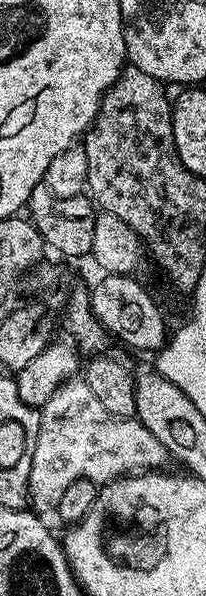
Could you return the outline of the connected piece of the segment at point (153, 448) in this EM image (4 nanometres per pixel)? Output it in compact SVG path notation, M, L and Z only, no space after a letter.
M85 378L67 380L40 410L42 428L36 437L36 449L32 451L30 474L29 502L35 512L53 512L74 481L87 479L105 485L127 475L167 466L168 452L164 445L160 445L137 418L125 419L108 413L92 389L88 389Z

